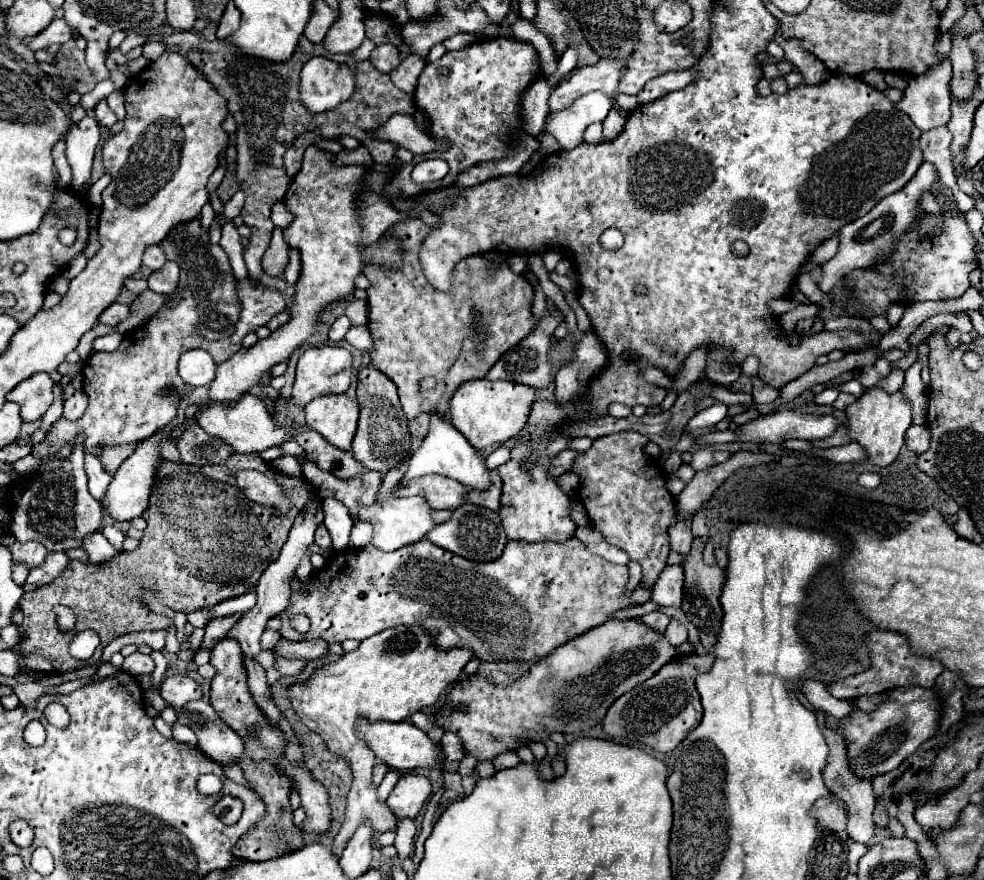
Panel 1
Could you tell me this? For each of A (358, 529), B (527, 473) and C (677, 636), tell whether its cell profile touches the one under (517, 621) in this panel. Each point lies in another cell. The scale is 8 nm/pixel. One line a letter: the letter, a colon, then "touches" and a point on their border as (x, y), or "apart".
A: touches (359, 548)
B: touches (542, 540)
C: apart

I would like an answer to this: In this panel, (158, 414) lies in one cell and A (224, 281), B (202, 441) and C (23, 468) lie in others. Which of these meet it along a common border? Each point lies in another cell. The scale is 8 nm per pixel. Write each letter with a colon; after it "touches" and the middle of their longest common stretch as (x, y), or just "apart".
A: touches (200, 315)
B: apart
C: touches (38, 460)

